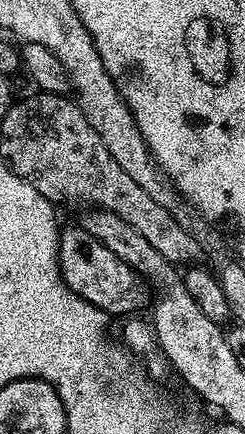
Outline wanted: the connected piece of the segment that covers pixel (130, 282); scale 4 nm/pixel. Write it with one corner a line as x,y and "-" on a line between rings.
82,227
76,229
61,228
60,246
58,247
60,260
60,277
86,303
98,307
102,312
115,315
115,313
132,313
147,306
148,289
143,277
135,273
131,265
127,265
110,251
94,235
90,235

